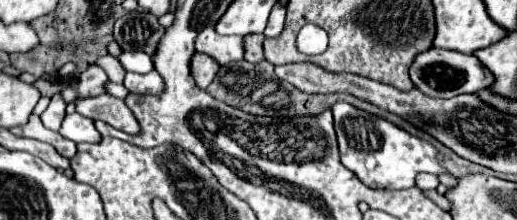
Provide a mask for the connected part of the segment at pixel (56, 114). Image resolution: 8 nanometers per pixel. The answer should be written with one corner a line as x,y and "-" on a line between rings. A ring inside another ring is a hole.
59,93
53,95
49,107
47,107
45,113
41,115
43,123
45,123
45,125
51,125
53,131
59,131
59,129
61,129
61,121
63,121
63,117
65,117
65,107
67,107
67,103
61,99
61,95
59,95

